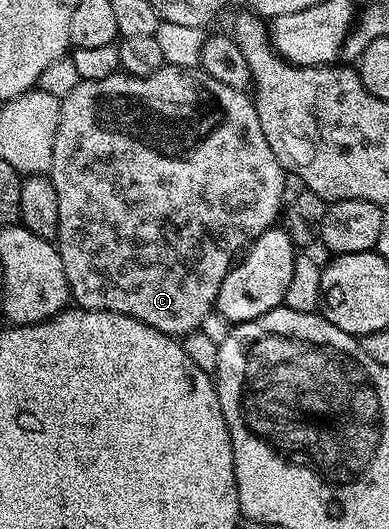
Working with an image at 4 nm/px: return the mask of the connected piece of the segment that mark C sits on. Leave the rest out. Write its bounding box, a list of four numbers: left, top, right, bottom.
[50,65,286,339]

